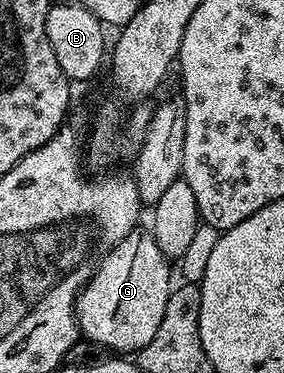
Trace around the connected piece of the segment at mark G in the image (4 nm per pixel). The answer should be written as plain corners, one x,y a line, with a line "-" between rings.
138,227
131,230
97,266
97,272
77,296
77,328
80,336
94,346
114,349
117,355
133,355
159,331
163,311
167,311
170,258
159,251
152,232

